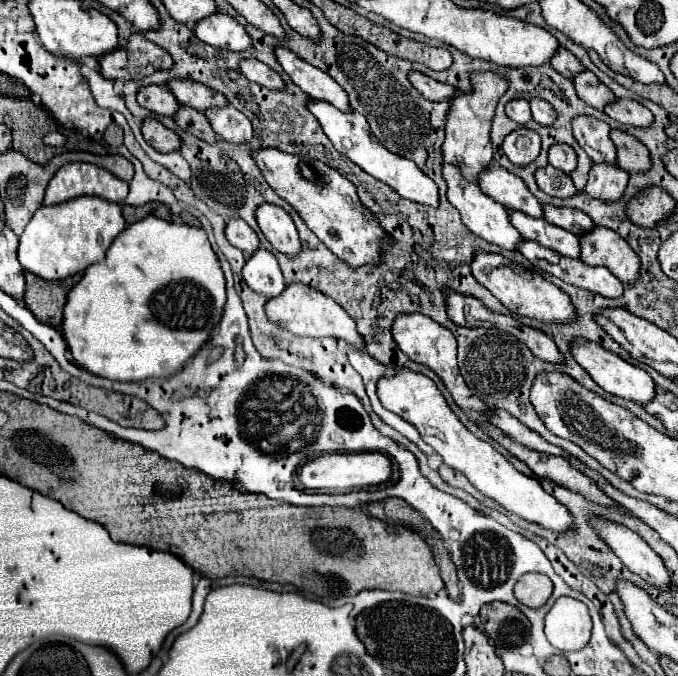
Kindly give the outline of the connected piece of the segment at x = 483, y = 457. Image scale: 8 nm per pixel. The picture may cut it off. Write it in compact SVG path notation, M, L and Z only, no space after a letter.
M400 367L394 371L392 377L382 375L378 379L378 399L386 409L412 423L420 431L422 439L432 445L438 455L442 455L444 463L452 469L462 471L478 491L526 521L538 523L558 533L566 533L572 529L572 515L566 513L566 507L562 507L552 495L548 495L536 479L518 473L488 441L482 441L472 431L468 431L430 377L408 367Z

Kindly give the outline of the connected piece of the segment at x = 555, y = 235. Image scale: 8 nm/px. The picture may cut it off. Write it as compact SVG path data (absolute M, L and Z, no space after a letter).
M510 211L510 223L520 231L522 237L534 239L544 247L552 247L560 255L578 259L578 237L562 227L554 227L544 219L530 219L522 211Z

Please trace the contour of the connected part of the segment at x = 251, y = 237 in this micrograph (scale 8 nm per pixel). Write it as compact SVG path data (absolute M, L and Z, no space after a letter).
M230 219L228 223L226 223L226 229L224 229L224 233L226 233L226 239L234 245L234 247L238 247L238 249L242 249L246 255L252 255L256 249L258 249L258 235L242 221L242 219Z

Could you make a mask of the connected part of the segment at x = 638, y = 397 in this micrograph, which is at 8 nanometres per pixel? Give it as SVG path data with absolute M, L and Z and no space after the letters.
M576 337L576 339L570 341L570 351L572 351L572 357L578 361L578 365L580 365L582 369L586 369L586 371L590 373L590 377L592 377L606 393L616 395L616 397L622 397L622 399L630 399L630 401L634 401L634 403L638 403L638 405L644 405L644 403L648 403L648 401L654 397L656 385L654 385L652 377L650 377L644 369L640 369L640 367L636 367L636 365L624 361L624 359L618 357L616 353L604 349L602 345Z

